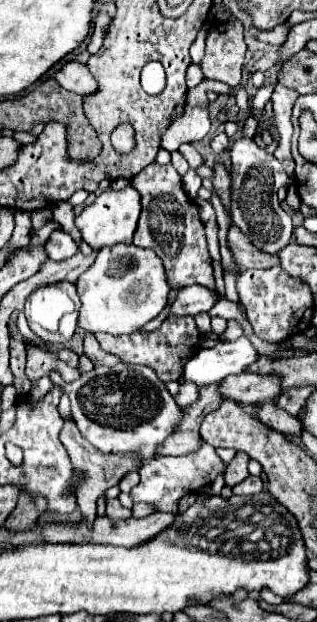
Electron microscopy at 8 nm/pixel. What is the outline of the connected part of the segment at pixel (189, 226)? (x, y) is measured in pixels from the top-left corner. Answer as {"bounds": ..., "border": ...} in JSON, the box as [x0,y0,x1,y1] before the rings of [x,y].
{"bounds":[132,162,216,292],"border":[[[152,162],[140,174],[136,174],[136,178],[132,178],[132,184],[140,190],[142,196],[142,214],[132,244],[140,248],[152,248],[158,254],[158,258],[164,262],[166,280],[172,290],[200,284],[216,292],[204,224],[200,220],[196,204],[182,188],[180,174],[170,164],[160,166]]]}

